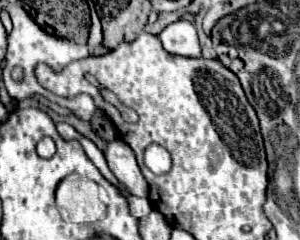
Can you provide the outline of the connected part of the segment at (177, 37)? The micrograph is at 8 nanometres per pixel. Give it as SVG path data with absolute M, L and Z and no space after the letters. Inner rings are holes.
M178 20L168 24L160 34L158 34L162 46L170 54L178 56L190 56L198 58L200 56L200 46L198 46L198 34L192 22L188 20Z

